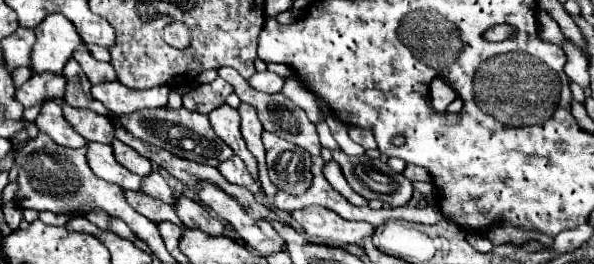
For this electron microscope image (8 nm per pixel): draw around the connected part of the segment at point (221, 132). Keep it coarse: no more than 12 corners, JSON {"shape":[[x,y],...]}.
{"shape":[[227,104],[209,114],[215,134],[259,182],[257,160],[239,130],[239,112]]}

